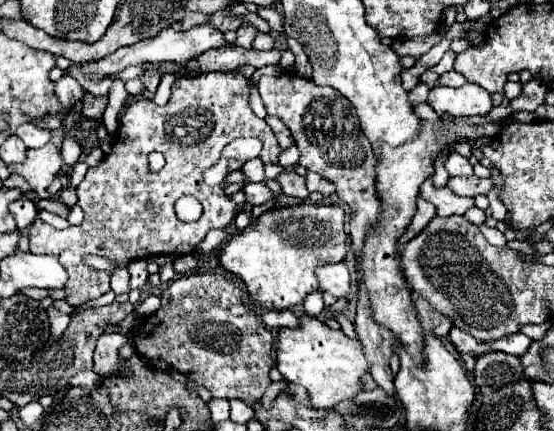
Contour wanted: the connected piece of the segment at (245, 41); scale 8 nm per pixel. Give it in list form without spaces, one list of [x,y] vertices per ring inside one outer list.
[[[242,25],[242,27],[238,27],[238,31],[236,31],[236,43],[240,45],[240,47],[244,47],[244,49],[250,49],[252,47],[252,41],[254,41],[254,37],[258,35],[258,27],[256,25]]]

